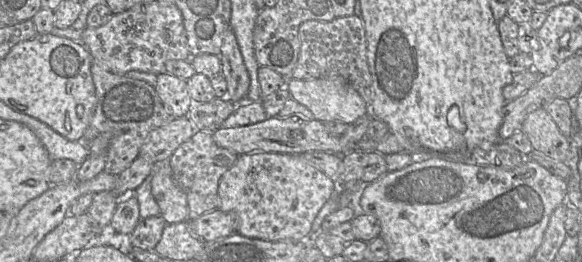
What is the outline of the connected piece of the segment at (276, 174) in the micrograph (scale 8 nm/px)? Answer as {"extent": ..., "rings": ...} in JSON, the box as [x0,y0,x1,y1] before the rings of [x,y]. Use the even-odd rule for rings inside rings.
{"extent":[218,153,338,241],"rings":[[[247,153],[223,174],[218,186],[218,208],[238,216],[238,233],[268,241],[308,241],[312,224],[323,205],[338,191],[336,180],[328,177],[301,154]]]}

